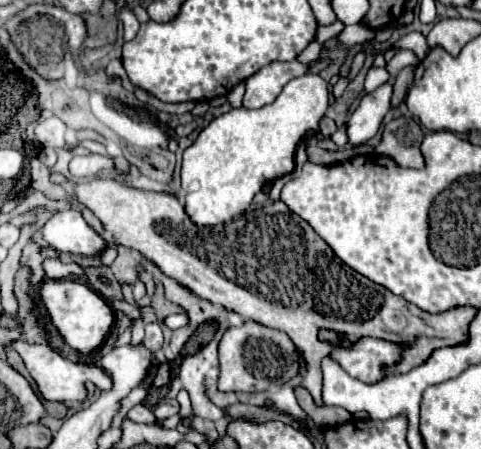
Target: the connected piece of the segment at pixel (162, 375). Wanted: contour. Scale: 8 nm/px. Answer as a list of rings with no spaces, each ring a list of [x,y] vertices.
[[[167,361],[157,370],[156,376],[151,382],[152,387],[160,388],[171,382],[171,366],[173,362]]]

